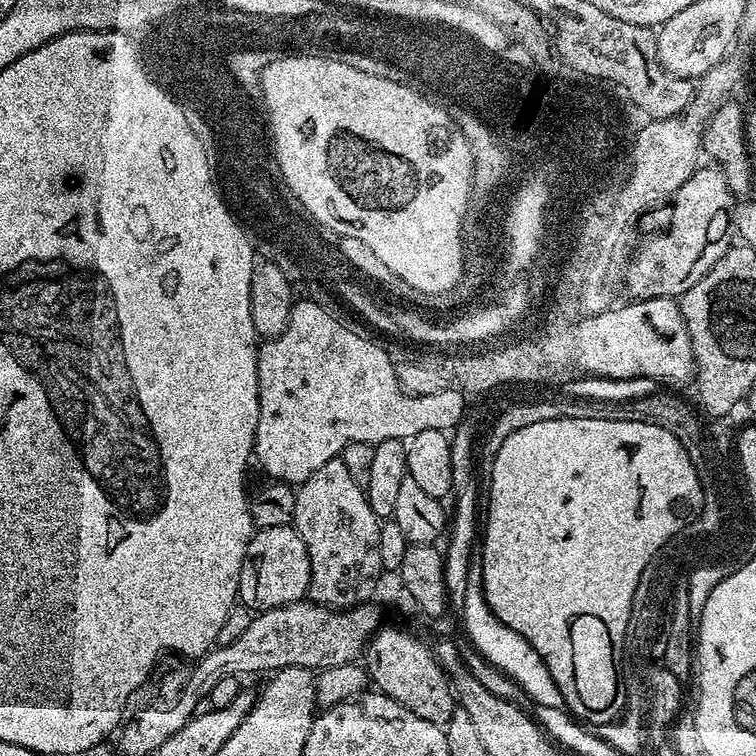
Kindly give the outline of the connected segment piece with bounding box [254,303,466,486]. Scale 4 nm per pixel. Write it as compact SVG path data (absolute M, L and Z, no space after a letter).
M293 303L292 321L286 330L259 345L260 410L254 460L268 475L265 477L273 481L299 486L314 474L314 470L322 470L326 462L337 459L343 453L340 451L351 444L375 446L387 440L407 442L422 434L422 430L448 432L465 419L464 396L458 389L440 386L434 394L421 396L404 391L396 364L388 357L387 350L370 337L347 328L335 315L340 317L323 303L316 308L300 308Z

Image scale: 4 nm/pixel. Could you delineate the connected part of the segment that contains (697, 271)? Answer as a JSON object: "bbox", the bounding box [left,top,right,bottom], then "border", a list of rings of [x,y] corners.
{"bbox":[626,166,734,300],"border":[[[700,166],[692,177],[682,183],[677,195],[677,201],[671,207],[663,211],[654,212],[644,220],[644,224],[651,230],[650,239],[645,240],[644,248],[641,248],[641,256],[638,257],[637,270],[629,276],[626,287],[627,295],[630,294],[636,300],[649,300],[655,296],[670,296],[679,298],[683,296],[694,282],[698,282],[726,254],[730,247],[728,241],[728,228],[734,224],[734,193],[729,177],[725,176],[719,167],[711,166],[705,168]]]}

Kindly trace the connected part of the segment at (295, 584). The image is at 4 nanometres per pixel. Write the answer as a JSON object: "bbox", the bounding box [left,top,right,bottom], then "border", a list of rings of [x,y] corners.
{"bbox":[239,524,311,612],"border":[[[292,524],[253,531],[242,562],[239,603],[243,607],[262,612],[301,603],[308,595],[311,577],[310,554],[306,554],[306,542],[302,542]]]}

